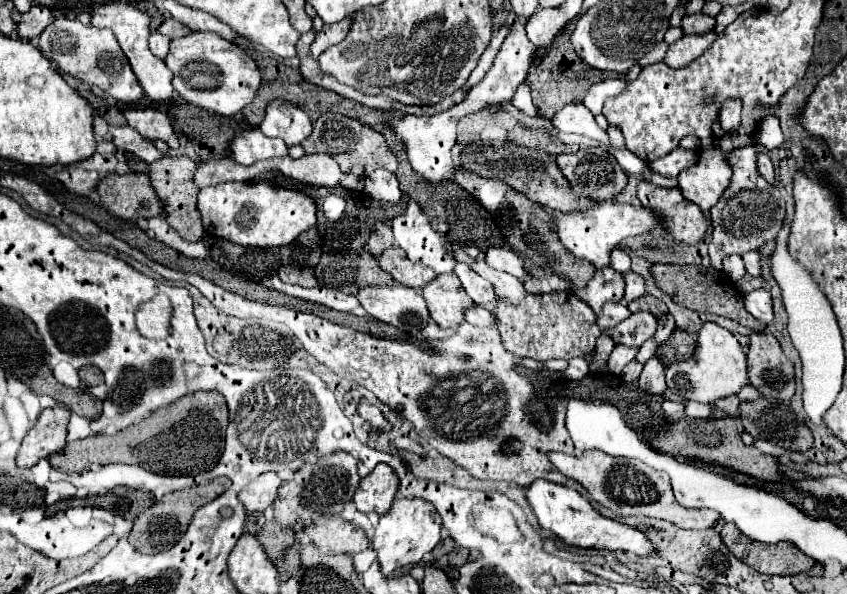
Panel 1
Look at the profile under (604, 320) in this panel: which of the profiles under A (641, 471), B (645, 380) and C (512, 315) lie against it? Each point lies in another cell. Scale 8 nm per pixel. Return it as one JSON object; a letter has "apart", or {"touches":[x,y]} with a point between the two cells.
{"A":"apart","B":"apart","C":{"touches":[597,324]}}

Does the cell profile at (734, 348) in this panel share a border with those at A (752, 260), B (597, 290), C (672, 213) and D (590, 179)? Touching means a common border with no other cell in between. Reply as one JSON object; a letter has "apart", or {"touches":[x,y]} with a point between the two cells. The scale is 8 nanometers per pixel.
{"A":"apart","B":"apart","C":"apart","D":"apart"}

